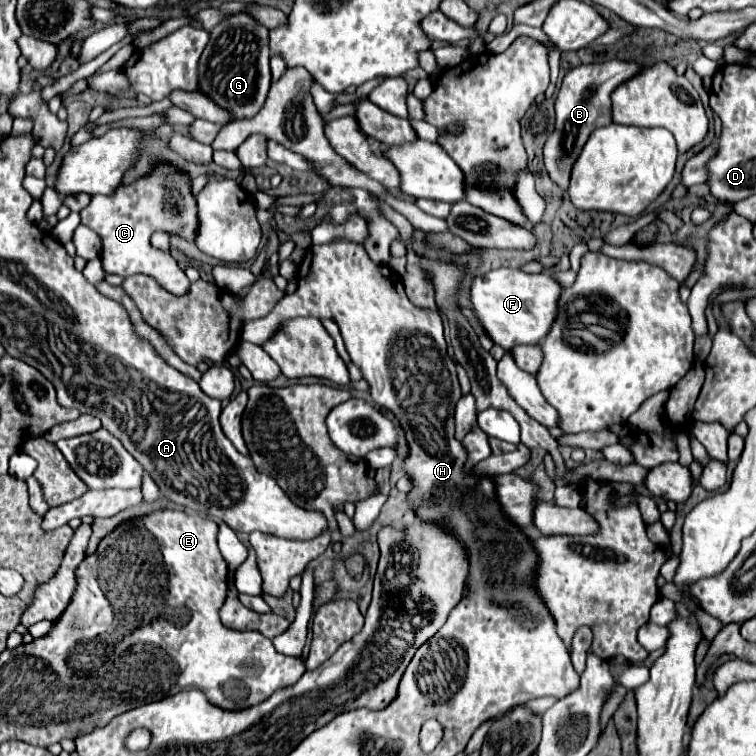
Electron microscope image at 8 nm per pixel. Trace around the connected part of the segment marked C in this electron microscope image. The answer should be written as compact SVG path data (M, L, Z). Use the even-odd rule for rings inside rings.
M159 163L145 177L129 185L119 185L117 191L111 195L93 195L91 203L81 211L81 223L101 237L103 243L101 261L105 273L123 277L141 273L153 277L171 295L181 297L189 293L191 281L177 267L173 255L157 251L149 243L155 231L169 231L169 235L195 241L199 227L197 199L191 193L191 179L187 173L179 171L171 163ZM169 191L177 191L177 199L181 199L181 203L177 203L177 215L173 215L173 211L169 211L169 203L165 203L165 195Z

